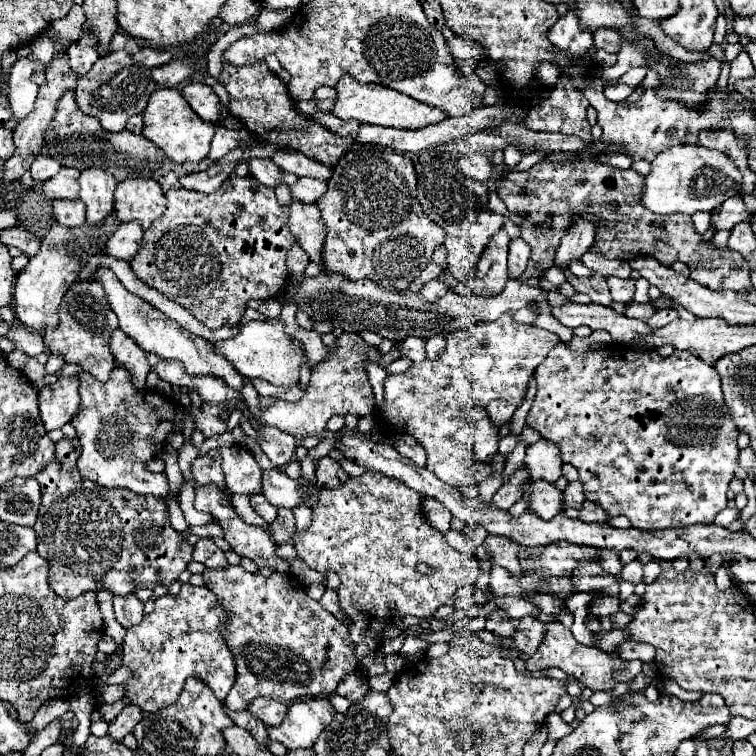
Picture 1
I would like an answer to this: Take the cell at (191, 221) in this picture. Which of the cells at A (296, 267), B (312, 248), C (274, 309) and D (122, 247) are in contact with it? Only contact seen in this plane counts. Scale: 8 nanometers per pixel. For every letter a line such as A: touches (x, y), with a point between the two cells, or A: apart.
A: touches (286, 258)
B: touches (289, 227)
C: touches (259, 299)
D: touches (139, 247)

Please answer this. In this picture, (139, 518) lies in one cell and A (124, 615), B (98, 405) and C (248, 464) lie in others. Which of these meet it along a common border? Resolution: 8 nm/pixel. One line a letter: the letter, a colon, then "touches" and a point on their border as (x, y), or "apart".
A: touches (124, 595)
B: touches (134, 491)
C: apart

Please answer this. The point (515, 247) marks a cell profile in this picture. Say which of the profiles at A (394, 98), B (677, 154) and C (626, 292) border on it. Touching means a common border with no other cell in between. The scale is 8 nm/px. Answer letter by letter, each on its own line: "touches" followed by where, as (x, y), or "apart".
A: apart
B: apart
C: apart

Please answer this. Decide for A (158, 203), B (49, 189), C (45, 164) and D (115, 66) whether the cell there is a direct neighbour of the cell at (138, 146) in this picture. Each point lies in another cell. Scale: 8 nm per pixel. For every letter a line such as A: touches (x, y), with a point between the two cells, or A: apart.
A: touches (138, 177)
B: touches (72, 167)
C: touches (53, 158)
D: touches (94, 115)

